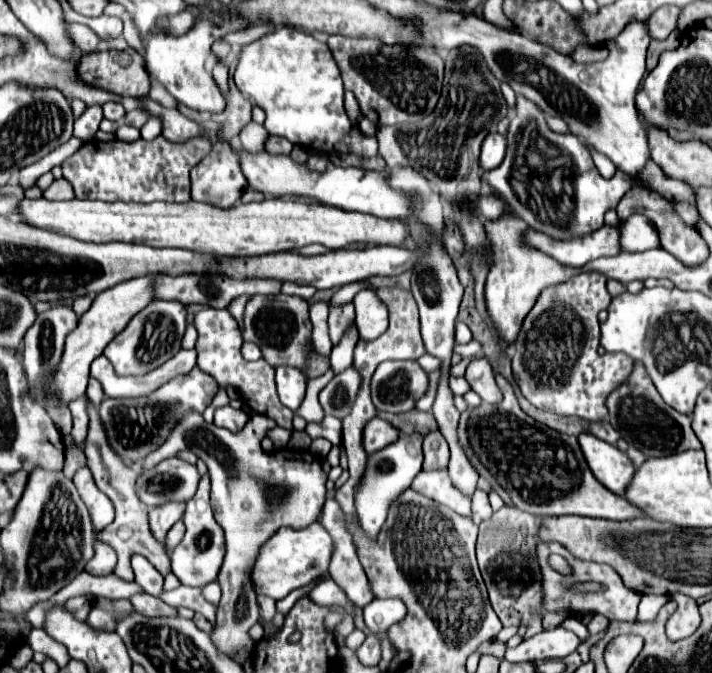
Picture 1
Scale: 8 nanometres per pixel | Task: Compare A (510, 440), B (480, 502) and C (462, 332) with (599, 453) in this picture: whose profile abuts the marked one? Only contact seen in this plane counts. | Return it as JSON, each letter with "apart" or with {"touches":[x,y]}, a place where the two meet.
{"A":{"touches":[593,473]},"B":"apart","C":"apart"}

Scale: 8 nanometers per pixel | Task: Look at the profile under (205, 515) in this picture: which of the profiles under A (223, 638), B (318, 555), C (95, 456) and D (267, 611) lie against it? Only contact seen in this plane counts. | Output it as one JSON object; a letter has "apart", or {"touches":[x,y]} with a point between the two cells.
{"A":{"touches":[223,538]},"B":"apart","C":{"touches":[170,561]},"D":"apart"}

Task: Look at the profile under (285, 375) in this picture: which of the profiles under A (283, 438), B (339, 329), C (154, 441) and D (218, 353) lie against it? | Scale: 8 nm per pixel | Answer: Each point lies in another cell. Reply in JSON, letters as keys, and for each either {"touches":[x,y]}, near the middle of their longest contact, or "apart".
{"A":"apart","B":"apart","C":"apart","D":{"touches":[277,393]}}

